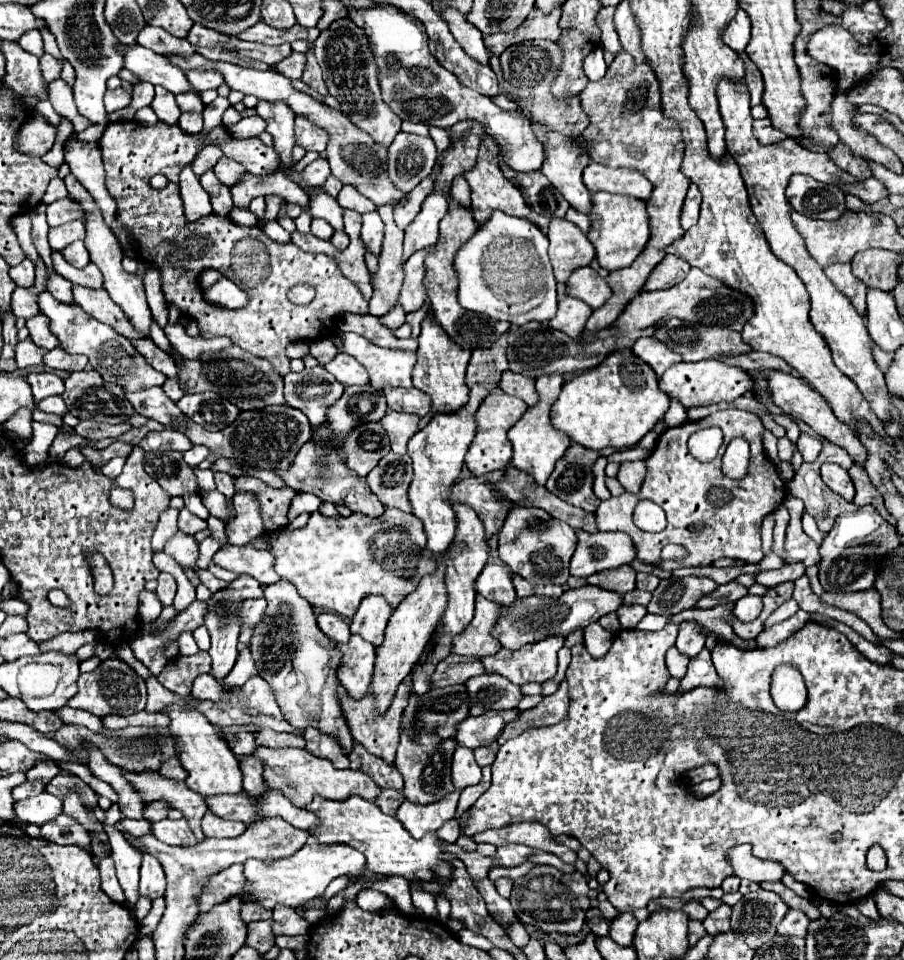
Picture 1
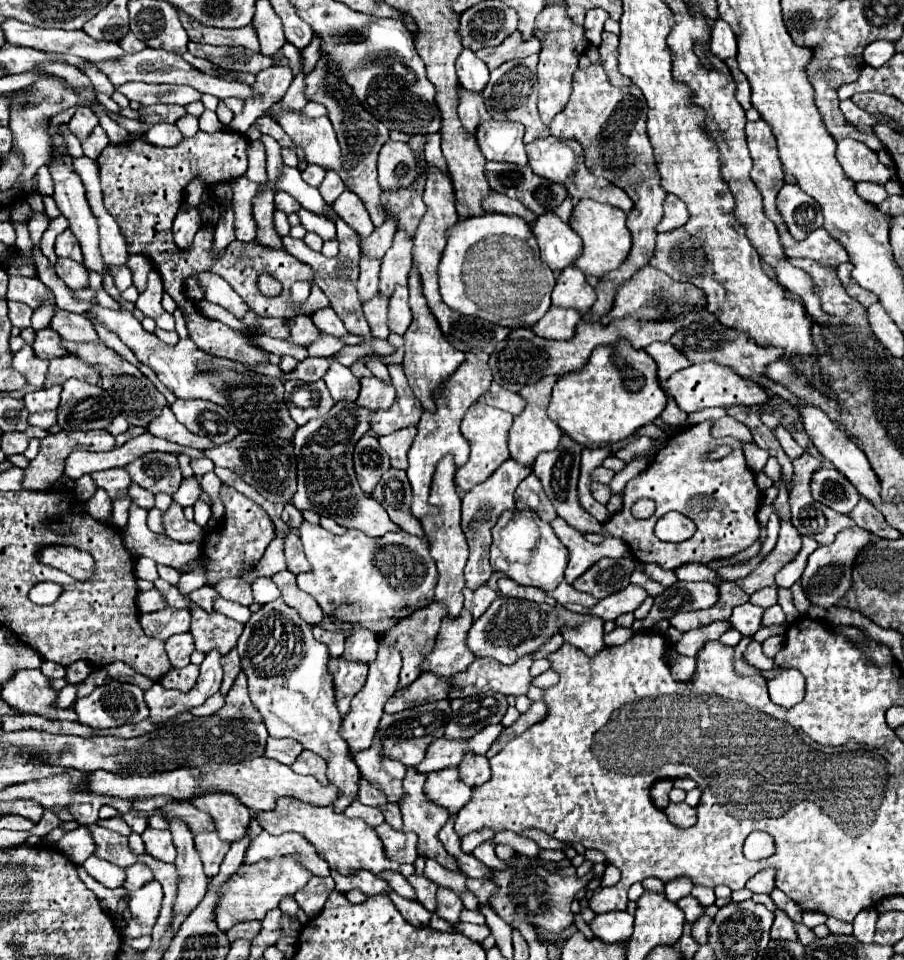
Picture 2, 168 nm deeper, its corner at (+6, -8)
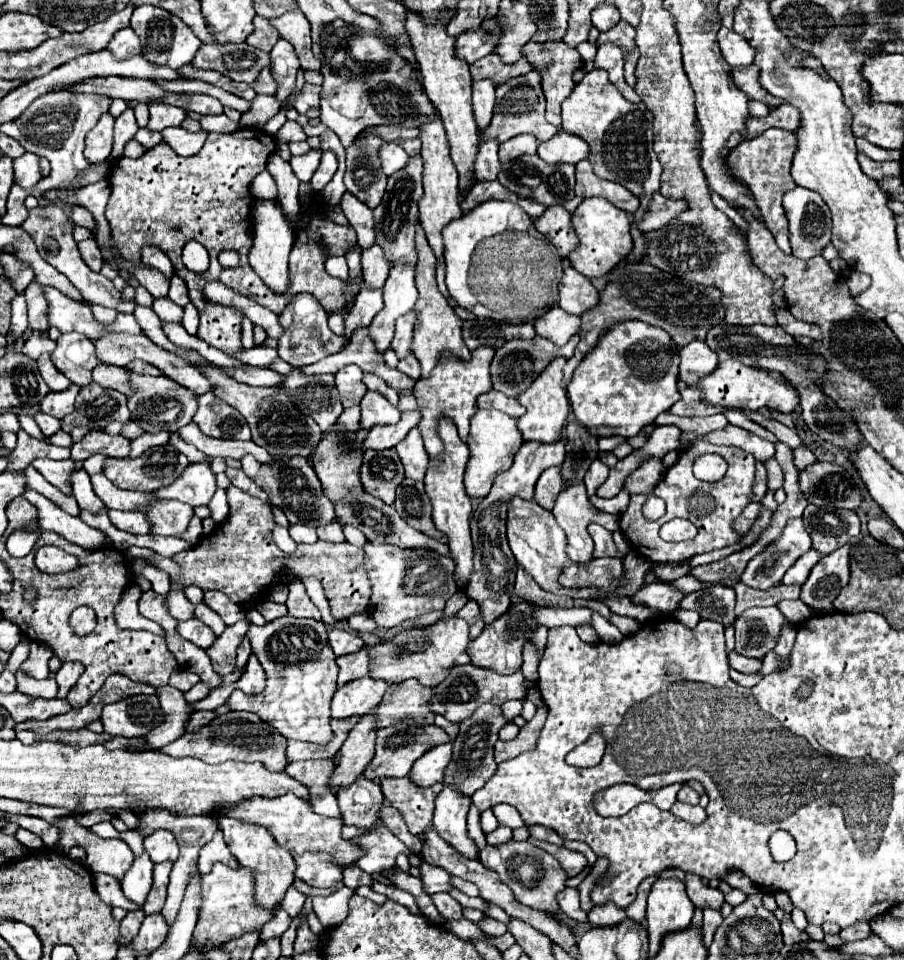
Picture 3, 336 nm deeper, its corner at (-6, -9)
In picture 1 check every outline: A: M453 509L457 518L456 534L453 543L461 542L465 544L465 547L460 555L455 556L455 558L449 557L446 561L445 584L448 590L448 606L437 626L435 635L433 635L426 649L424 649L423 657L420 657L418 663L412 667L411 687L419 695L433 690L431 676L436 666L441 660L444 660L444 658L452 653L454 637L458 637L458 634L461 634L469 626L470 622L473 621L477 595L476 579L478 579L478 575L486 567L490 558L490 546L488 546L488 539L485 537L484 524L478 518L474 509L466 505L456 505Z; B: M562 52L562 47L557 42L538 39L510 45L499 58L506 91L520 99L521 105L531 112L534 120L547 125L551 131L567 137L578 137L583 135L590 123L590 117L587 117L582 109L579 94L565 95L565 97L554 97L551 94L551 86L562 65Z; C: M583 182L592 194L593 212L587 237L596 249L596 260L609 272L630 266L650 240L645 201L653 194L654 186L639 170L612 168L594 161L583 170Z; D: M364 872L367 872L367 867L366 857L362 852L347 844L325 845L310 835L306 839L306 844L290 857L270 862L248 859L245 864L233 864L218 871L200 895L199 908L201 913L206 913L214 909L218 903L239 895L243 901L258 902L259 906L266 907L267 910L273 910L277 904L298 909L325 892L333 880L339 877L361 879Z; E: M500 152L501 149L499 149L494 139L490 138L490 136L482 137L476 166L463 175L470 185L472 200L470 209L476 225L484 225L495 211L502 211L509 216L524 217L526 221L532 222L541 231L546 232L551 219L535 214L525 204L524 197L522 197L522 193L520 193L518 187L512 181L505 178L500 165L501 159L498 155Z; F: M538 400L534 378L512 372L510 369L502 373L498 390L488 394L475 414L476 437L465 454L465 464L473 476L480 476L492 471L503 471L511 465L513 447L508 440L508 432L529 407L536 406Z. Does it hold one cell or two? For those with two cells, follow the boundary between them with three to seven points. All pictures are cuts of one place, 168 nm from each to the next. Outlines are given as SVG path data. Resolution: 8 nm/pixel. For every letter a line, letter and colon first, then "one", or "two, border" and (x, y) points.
A: one
B: one
C: two, border (592, 194), (605, 190), (607, 192), (641, 198), (644, 201)
D: two, border (243, 864), (242, 869), (247, 884), (242, 897)
E: one
F: two, border (498, 390), (519, 397), (528, 407)

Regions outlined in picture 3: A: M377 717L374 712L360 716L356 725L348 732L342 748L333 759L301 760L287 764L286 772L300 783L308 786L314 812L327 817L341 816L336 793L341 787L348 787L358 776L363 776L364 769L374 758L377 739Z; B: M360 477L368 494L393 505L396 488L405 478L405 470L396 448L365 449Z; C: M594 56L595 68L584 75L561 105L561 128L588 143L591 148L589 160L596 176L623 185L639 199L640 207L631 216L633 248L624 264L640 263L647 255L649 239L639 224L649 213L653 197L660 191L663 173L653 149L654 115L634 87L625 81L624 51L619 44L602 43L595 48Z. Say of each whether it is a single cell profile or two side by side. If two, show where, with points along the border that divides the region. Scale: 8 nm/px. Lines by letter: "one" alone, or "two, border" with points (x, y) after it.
A: two, border (333, 759), (334, 768), (330, 777), (330, 787), (335, 794)
B: one
C: two, border (595, 67), (603, 69), (608, 79), (628, 100), (632, 102), (640, 101)

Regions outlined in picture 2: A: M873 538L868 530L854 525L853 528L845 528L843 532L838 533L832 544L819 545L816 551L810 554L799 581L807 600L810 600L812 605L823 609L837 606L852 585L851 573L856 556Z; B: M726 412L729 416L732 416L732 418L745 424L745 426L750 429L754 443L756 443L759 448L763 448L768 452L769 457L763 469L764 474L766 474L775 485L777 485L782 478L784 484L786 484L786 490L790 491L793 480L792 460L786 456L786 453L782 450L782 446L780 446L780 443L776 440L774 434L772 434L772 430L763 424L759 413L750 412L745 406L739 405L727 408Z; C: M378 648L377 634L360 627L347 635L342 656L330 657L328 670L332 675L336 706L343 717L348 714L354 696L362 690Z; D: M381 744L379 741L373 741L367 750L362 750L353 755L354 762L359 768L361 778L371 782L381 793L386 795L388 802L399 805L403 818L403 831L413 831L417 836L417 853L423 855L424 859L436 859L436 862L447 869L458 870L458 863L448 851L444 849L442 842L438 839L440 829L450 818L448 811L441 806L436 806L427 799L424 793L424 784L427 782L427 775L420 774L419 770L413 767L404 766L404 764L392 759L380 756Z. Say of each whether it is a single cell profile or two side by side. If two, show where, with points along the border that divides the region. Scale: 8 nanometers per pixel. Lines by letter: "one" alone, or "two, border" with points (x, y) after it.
A: one
B: two, border (769, 457), (772, 456), (779, 464), (781, 477)
C: two, border (340, 657), (362, 661), (368, 665)
D: two, border (407, 767), (402, 780), (404, 793), (400, 804)

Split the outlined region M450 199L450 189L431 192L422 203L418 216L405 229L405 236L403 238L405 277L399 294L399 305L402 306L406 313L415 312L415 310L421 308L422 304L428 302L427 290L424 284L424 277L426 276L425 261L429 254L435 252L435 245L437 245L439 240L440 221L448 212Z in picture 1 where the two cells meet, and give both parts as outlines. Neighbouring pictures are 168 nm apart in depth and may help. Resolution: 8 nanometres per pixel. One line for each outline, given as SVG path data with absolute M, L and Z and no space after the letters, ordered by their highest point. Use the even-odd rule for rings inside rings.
M450 189L433 191L425 198L418 216L405 229L404 260L426 247L437 245L440 221L448 212L450 199Z
M435 245L426 247L405 259L405 277L399 294L399 305L406 313L415 312L422 304L428 302L424 284L426 276L426 258L435 252Z

